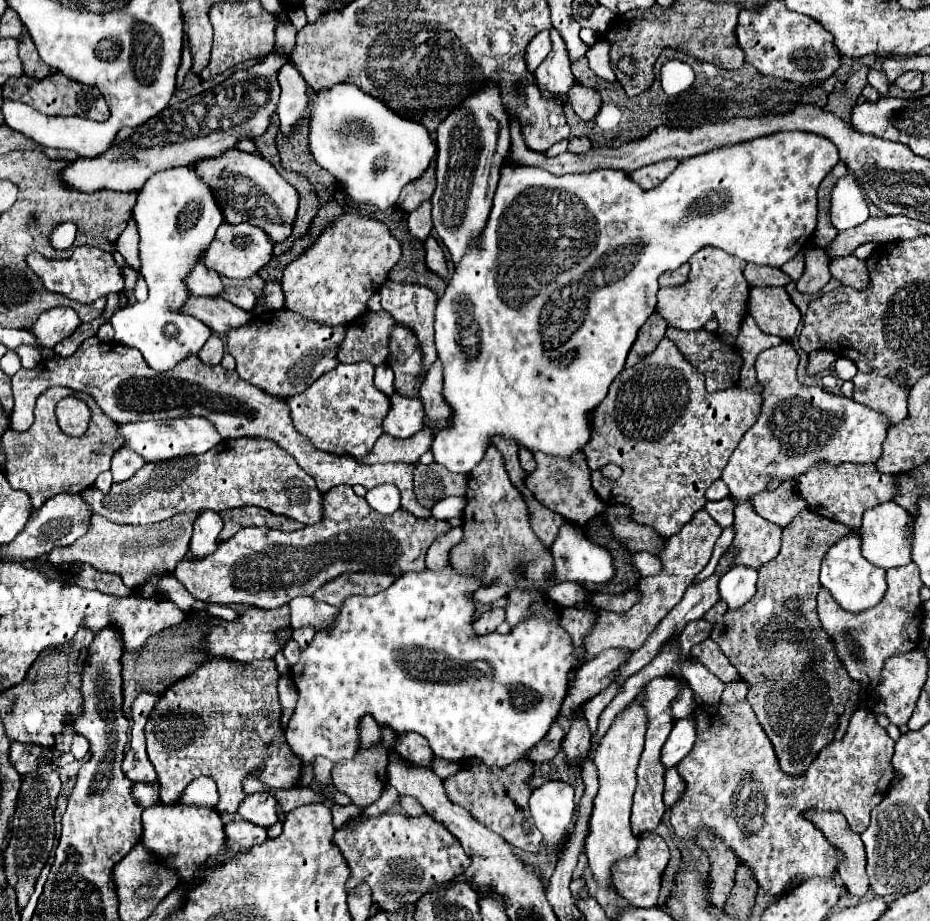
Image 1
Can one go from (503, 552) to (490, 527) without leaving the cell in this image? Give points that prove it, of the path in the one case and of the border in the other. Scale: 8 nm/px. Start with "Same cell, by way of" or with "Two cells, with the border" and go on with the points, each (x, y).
Same cell, by way of (496, 540)

